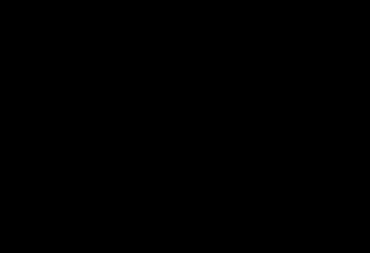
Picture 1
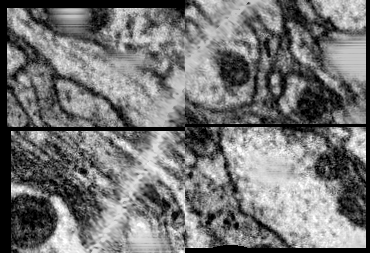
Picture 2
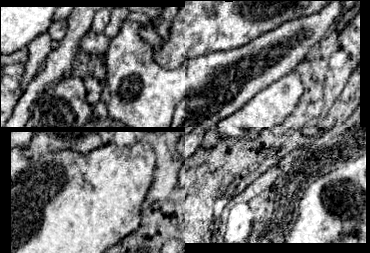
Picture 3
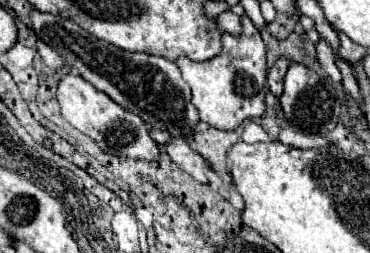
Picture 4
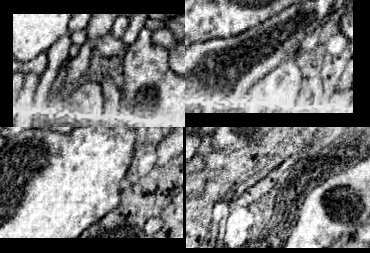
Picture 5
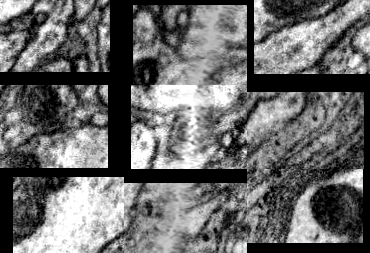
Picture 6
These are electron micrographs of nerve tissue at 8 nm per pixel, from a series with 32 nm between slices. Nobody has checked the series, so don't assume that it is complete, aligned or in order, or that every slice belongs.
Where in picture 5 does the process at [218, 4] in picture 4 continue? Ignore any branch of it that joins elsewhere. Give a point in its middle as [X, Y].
[177, 25]

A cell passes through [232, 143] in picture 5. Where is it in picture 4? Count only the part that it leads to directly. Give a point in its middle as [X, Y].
[117, 132]

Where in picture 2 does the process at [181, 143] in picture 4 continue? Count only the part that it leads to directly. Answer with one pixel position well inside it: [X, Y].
[182, 149]

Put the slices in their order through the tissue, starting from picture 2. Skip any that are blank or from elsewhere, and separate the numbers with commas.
2, 6, 3, 5, 4

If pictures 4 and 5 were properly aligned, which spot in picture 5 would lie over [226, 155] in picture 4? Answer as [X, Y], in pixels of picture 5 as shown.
[135, 138]

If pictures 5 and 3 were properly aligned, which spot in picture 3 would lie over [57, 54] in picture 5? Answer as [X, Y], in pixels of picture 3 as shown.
[39, 47]

